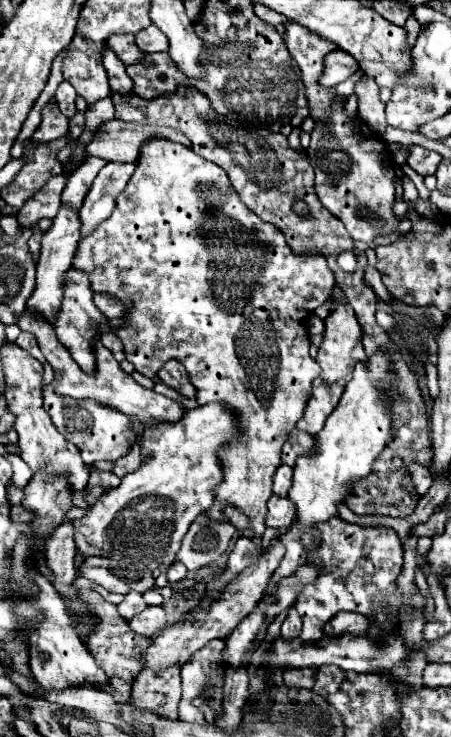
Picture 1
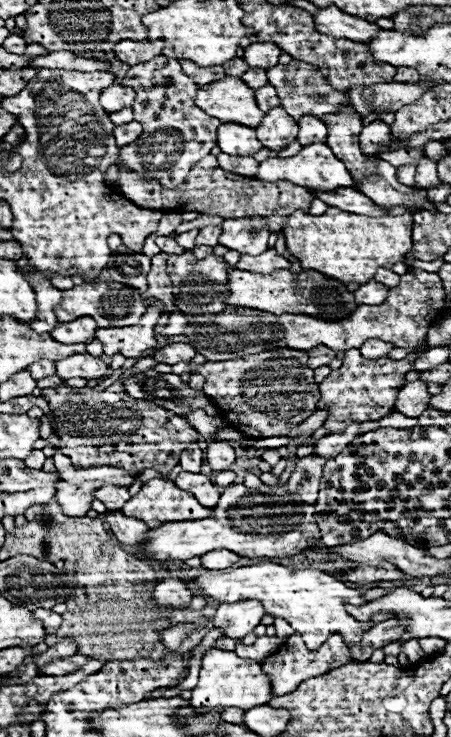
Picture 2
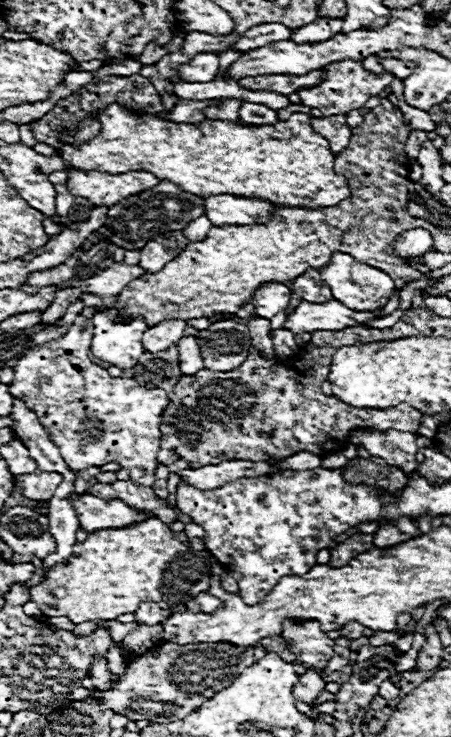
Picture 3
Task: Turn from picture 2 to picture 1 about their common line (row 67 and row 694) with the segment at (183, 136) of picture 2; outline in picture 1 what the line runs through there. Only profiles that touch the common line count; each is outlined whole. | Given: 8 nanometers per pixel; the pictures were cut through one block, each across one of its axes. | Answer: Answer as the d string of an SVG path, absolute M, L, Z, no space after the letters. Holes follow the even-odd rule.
M168 668L164 672L142 670L132 682L134 706L148 708L164 718L178 720L178 700L180 700L180 670Z

